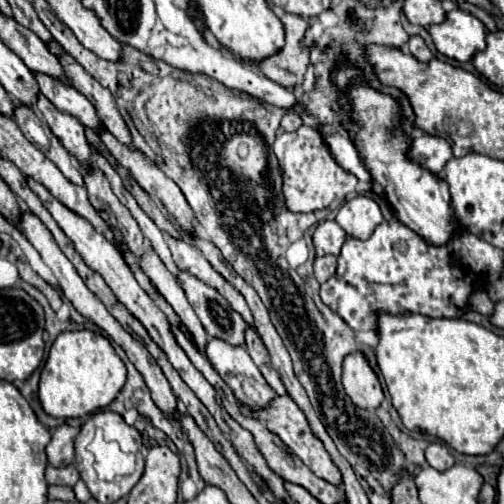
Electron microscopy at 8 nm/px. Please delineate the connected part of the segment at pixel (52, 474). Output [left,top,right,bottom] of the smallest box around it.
[44,463,78,485]

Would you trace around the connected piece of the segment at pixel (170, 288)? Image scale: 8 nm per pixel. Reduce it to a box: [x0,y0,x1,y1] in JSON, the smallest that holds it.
[140,249,208,353]

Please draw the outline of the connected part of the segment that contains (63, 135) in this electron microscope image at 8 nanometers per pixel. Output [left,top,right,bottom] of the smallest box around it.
[34,93,92,165]

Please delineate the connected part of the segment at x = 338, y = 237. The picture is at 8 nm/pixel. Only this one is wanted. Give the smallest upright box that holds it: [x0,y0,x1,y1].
[314,221,346,257]

